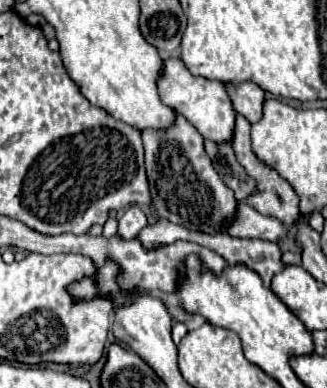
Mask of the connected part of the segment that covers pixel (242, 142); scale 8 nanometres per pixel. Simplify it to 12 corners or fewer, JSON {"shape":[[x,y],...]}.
{"shape":[[235,116],[231,146],[257,180],[247,204],[291,226],[297,194],[253,156],[245,116]]}

